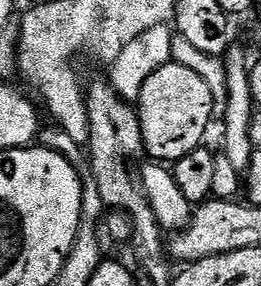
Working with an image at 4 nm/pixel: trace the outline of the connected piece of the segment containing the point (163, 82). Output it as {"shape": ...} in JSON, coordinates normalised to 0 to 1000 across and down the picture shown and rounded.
{"shape":[[[648,213],[586,262],[567,266],[563,287],[548,294],[540,332],[517,353],[517,381],[525,416],[540,423],[556,538],[621,573],[670,570],[701,545],[759,521],[782,500],[770,493],[782,490],[785,465],[801,455],[801,423],[820,423],[824,413],[808,308],[793,308],[793,290],[751,252],[732,252],[732,238],[701,238],[667,213]]]}

